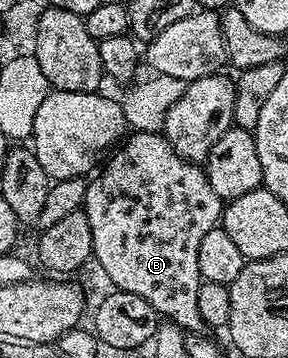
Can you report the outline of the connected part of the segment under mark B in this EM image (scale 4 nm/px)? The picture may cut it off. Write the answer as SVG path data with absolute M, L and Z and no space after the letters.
M141 132L131 133L129 137L105 159L105 162L99 169L99 172L101 171L100 174L94 180L92 178L87 183L85 200L82 206L88 216L88 222L92 229L92 256L95 263L98 262L99 266L106 274L107 280L111 282L109 285L113 287L113 289L132 292L136 296L141 296L144 300L148 300L148 304L152 304L152 308L157 314L165 316L169 321L175 322L183 332L201 331L204 323L200 316L200 308L196 304L196 292L204 279L200 272L200 264L198 263L198 249L200 248L200 240L204 240L204 236L208 232L215 230L219 225L224 199L220 196L216 196L216 192L212 192L212 184L208 184L208 176L206 175L205 169L203 169L199 163L189 162L187 158L181 158L176 152L176 148L172 148L172 144L166 139L165 133L162 132L157 134L144 134Z

